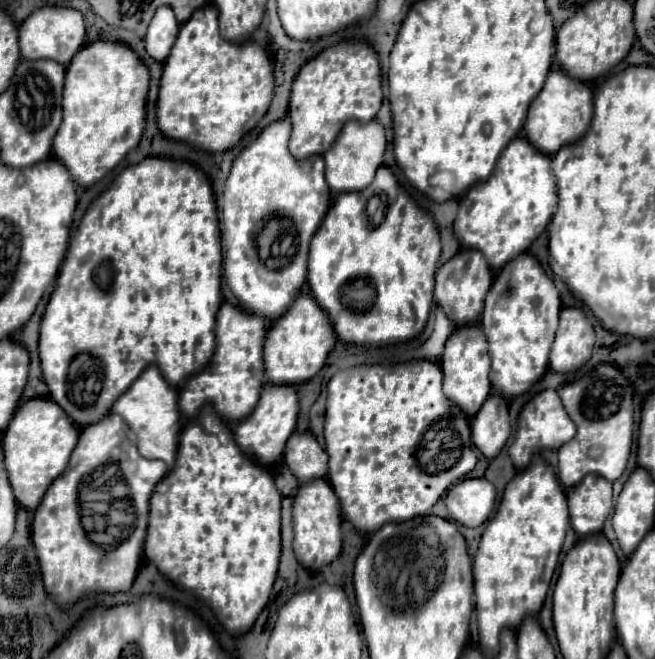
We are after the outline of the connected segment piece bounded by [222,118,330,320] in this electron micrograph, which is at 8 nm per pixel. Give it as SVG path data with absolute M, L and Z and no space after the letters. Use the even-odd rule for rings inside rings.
M288 118L272 122L266 126L256 140L252 140L232 162L230 176L224 188L224 208L222 208L222 242L224 242L224 278L232 294L240 300L244 310L260 314L264 318L278 318L288 310L292 298L300 292L306 282L308 266L308 242L318 230L328 206L330 188L324 180L324 158L310 156L306 160L296 160L288 152L292 122ZM274 214L280 218L290 218L298 232L298 250L280 268L268 270L258 256L254 234L262 228L264 220Z

